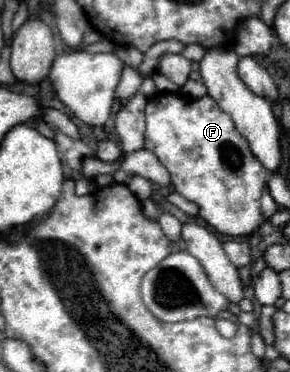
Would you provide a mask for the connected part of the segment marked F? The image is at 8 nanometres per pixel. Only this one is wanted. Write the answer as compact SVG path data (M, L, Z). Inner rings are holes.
M155 94L147 102L145 116L145 148L169 170L175 190L199 206L199 218L225 236L249 236L265 222L259 198L269 174L215 100Z

